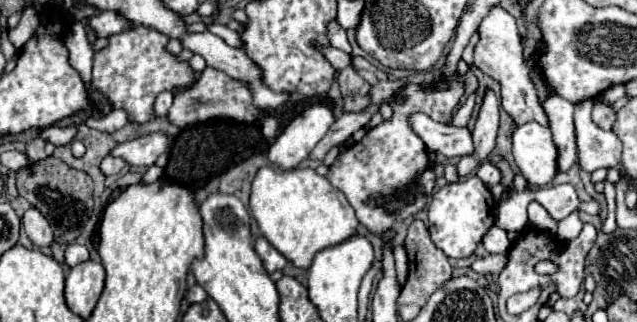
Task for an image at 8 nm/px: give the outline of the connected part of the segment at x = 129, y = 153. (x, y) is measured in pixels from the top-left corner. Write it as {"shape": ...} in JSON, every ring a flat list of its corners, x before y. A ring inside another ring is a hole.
{"shape":[[151,133,117,145,111,151,111,155,123,157,129,165,151,167,159,155,167,153,167,149,169,149,169,137,165,133]]}

